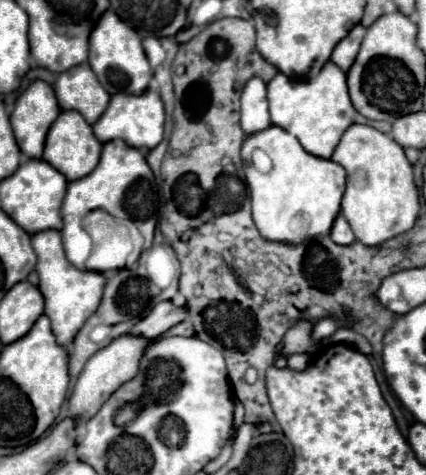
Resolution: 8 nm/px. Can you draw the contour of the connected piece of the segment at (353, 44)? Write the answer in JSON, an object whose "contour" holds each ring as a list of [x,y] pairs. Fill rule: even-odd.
{"contour":[[[356,25],[348,37],[344,37],[332,51],[332,63],[336,63],[344,73],[348,73],[348,67],[352,67],[352,59],[356,59],[356,51],[360,49],[360,43],[366,35],[366,27]]]}

